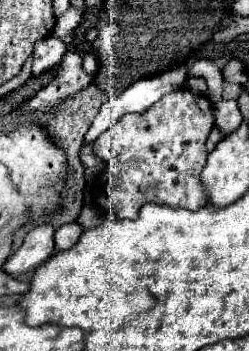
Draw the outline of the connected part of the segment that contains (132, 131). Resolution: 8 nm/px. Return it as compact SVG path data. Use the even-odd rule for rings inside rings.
M177 89L163 95L155 105L143 113L125 113L109 131L97 137L95 153L107 163L115 181L115 193L111 195L113 213L119 219L135 219L145 203L167 205L175 209L197 211L203 207L203 189L199 189L199 173L205 165L205 141L213 129L211 101L205 95L191 93L189 89Z

